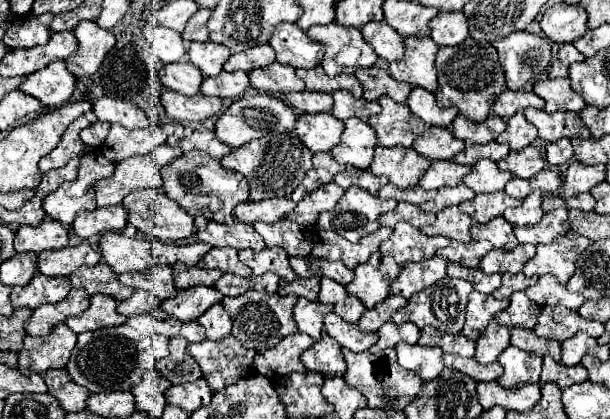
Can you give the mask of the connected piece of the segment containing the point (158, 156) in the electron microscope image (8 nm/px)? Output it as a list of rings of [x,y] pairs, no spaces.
[[[160,145],[144,157],[130,157],[126,161],[120,161],[120,165],[116,165],[116,171],[112,177],[100,179],[94,183],[96,207],[120,205],[122,199],[136,189],[160,187],[162,185],[162,175],[160,175],[162,167],[172,163],[180,155],[182,155],[180,149]]]

